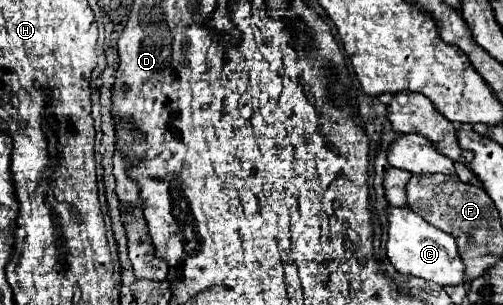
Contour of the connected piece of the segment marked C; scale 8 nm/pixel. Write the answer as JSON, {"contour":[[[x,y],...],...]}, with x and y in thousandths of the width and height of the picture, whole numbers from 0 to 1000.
{"contour":[[[769,682],[769,846],[785,872],[793,898],[829,905],[841,918],[857,918],[873,938],[885,931],[920,931],[924,918],[924,866],[909,826],[909,800],[901,774],[869,754],[849,734],[833,702],[817,682]]]}

